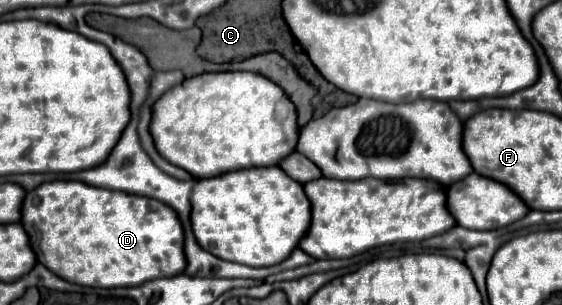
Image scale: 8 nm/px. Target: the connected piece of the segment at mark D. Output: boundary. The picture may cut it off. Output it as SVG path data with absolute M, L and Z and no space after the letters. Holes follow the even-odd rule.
M52 181L52 183L42 183L40 187L28 191L24 205L22 205L22 225L24 229L30 229L30 237L32 237L32 249L36 251L36 257L42 265L46 265L52 273L56 273L58 277L78 283L78 285L86 285L86 287L132 287L132 285L140 285L144 281L152 281L158 277L176 277L180 273L184 273L184 229L180 219L176 217L176 211L156 199L150 197L142 197L142 195L130 195L130 193L120 193L120 191L110 191L110 189L100 189L100 187L92 187L88 183L82 181ZM34 225L40 231L40 239L38 239L38 249L36 249L36 231Z

